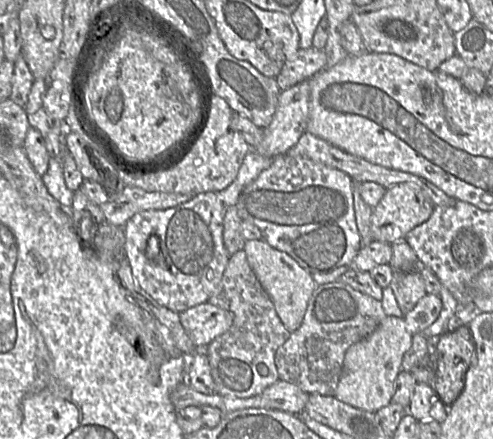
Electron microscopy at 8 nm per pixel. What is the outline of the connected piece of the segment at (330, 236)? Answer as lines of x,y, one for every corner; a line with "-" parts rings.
282,154
246,185
236,203
240,218
254,224
263,240
286,252
310,274
351,266
363,246
354,211
355,181
345,172
300,155

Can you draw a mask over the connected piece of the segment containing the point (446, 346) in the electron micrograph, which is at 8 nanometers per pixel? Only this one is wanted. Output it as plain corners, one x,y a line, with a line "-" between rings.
467,325
444,332
435,340
437,363
434,391
447,406
461,394
474,357
474,341

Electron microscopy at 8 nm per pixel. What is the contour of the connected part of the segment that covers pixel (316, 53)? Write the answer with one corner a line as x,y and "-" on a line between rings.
313,46
308,49
300,48
294,58
287,61
277,75
277,85
281,91
287,90
323,70
326,63
324,49
319,50

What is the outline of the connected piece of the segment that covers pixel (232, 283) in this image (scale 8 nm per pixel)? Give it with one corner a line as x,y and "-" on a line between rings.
244,249
230,256
223,276
208,302
233,314
231,327
204,349
209,360
216,394
249,398
260,395
278,381
274,357
290,332
281,322
274,304
250,268

